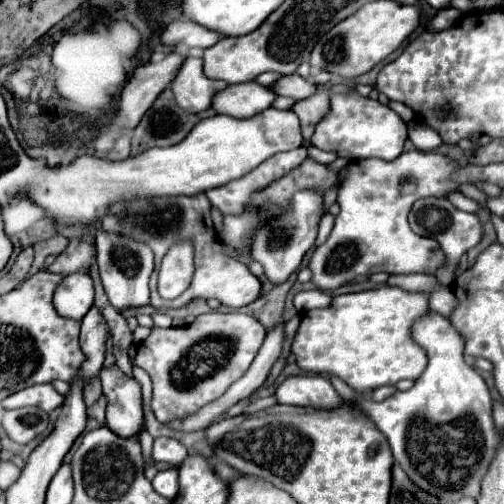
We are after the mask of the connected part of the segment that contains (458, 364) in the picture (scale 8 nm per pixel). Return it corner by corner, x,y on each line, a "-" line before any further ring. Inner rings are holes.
427,311
415,319
411,337
425,349
429,363
409,391
397,391
385,401
373,403
337,377
331,383
345,401
355,403
389,439
393,457
421,489
447,501
457,501
463,495
477,497
479,481
499,445
499,433
491,419
489,389
483,377
465,363
463,337
447,317
-
423,419
429,423
423,423

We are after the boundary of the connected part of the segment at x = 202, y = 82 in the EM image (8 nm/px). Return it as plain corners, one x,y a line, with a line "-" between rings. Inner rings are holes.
191,55
185,57
177,77
169,85
169,89
175,95
175,103
189,113
199,113
203,109
209,109
211,97
217,91
223,91
225,87
227,87
225,81
207,79
203,75
201,57
191,57
-
207,93
213,93
213,95
207,95

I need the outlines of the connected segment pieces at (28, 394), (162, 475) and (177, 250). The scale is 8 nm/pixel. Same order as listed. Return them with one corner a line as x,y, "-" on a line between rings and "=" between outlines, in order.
35,385
27,387
19,393
13,393
11,397
3,399
5,409
21,409
21,407
39,407
45,413
55,411
61,407
63,395
59,395
51,385
=
167,469
167,471
159,471
155,475
155,479
151,481
153,483
153,489
165,497
165,499
173,499
177,495
177,469
=
189,239
177,241
163,257
159,269
159,295
163,299
175,299
181,295
181,287
187,287
193,277
193,243

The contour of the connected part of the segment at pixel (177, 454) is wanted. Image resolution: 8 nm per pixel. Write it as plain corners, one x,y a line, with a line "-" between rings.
159,437
153,443
153,459
171,463
173,467
179,467
187,459
187,449
179,441
175,441
175,439

